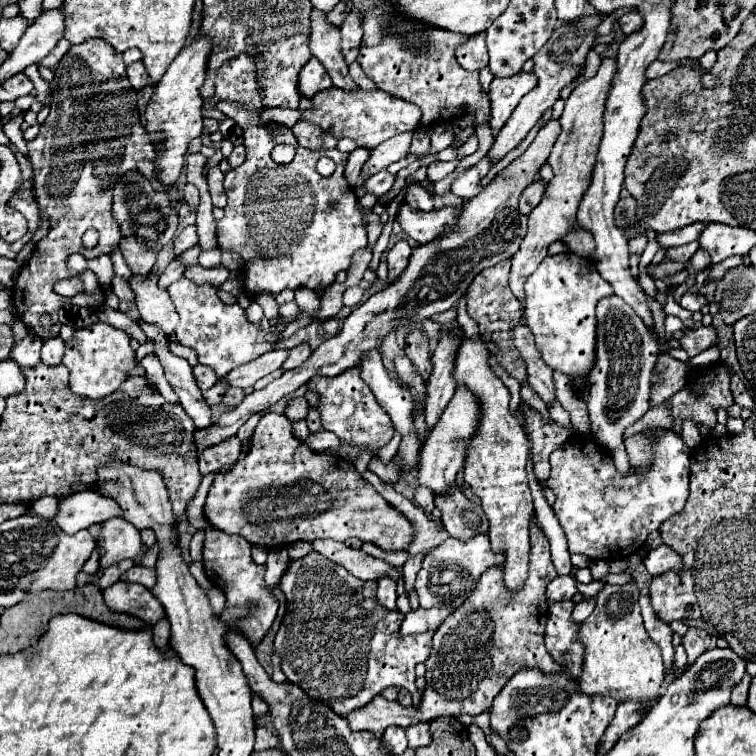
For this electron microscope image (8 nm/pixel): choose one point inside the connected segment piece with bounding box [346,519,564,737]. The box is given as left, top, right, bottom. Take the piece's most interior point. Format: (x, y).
(495, 633)

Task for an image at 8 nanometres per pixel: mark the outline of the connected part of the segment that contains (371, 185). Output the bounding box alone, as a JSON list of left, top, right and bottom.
[366,171,396,197]

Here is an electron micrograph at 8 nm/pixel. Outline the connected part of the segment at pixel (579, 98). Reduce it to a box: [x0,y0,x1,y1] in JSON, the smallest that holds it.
[510,59,616,303]

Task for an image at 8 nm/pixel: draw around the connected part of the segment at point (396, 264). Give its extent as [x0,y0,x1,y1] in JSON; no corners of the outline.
[388,241,412,283]

